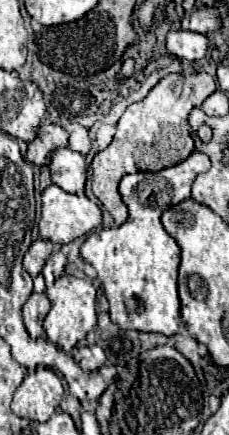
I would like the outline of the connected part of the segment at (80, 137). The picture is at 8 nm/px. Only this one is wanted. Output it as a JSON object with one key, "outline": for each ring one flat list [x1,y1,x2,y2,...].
{"outline":[[72,123,72,125,66,125,64,127,66,131,68,131,68,135,70,135,70,149,72,151,78,151,78,153,82,153,82,155,86,155,88,151,90,151,90,137,88,137,88,129,86,127,82,127,82,125,78,125,78,123]]}

